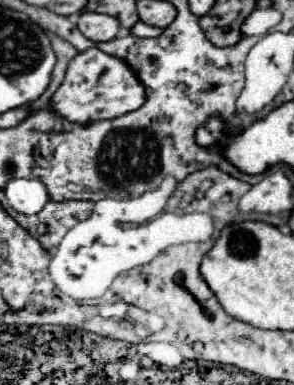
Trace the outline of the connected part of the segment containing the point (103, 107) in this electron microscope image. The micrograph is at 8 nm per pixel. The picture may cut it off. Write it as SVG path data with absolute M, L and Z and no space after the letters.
M88 48L70 60L66 78L54 94L56 114L76 122L88 124L104 118L118 118L132 110L138 110L146 102L146 86L130 64L118 56L110 56L98 48Z

